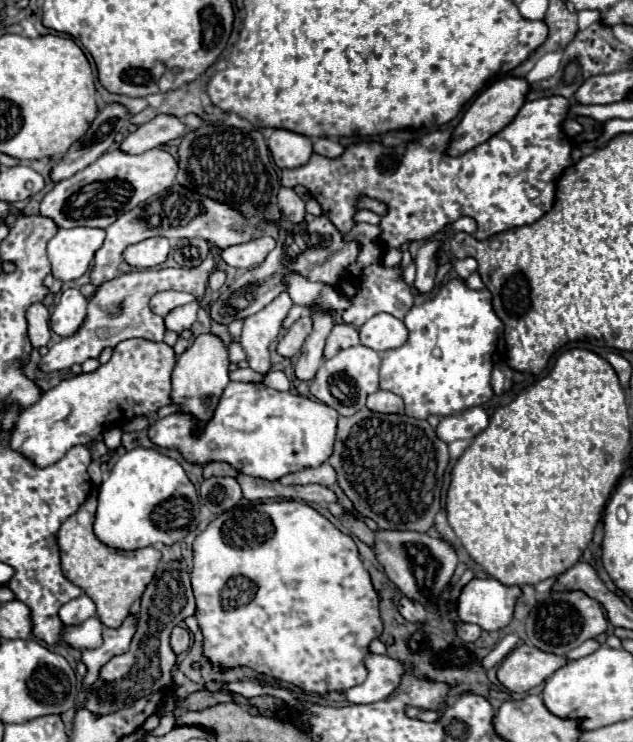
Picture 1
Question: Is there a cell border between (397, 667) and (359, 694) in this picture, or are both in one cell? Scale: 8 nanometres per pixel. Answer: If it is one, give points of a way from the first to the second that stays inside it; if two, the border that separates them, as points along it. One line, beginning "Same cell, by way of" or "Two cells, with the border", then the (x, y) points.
Same cell, by way of (375, 678)

